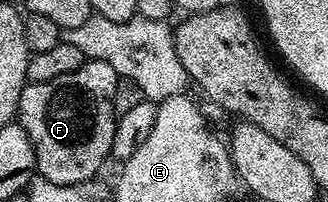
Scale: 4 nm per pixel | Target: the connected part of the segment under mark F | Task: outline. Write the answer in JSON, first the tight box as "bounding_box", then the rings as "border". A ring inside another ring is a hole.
{"bounding_box":[16,59,119,184],"border":[[[86,59],[79,70],[71,74],[59,74],[59,78],[51,78],[51,82],[42,84],[26,83],[19,98],[16,119],[21,129],[31,138],[31,146],[35,150],[36,175],[47,178],[47,182],[60,184],[88,184],[93,176],[109,160],[112,140],[115,138],[119,112],[113,109],[113,99],[117,96],[117,71],[106,60]]]}

